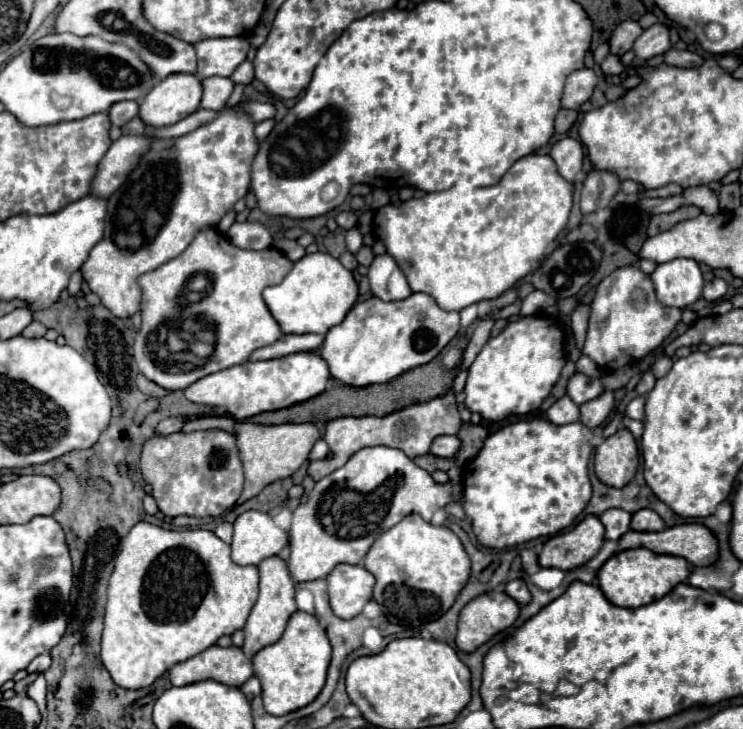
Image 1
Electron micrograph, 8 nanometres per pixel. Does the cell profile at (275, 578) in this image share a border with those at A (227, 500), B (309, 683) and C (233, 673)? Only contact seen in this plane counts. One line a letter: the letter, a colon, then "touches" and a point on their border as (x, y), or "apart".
A: apart
B: touches (281, 634)
C: touches (244, 653)

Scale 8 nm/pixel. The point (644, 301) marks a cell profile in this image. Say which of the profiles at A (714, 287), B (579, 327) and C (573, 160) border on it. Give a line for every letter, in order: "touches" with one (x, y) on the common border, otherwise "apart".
A: apart
B: touches (587, 328)
C: apart

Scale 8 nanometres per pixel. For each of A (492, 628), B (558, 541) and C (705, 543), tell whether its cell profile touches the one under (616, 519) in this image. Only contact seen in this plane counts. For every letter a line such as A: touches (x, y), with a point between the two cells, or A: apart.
A: apart
B: touches (603, 527)
C: touches (624, 533)

